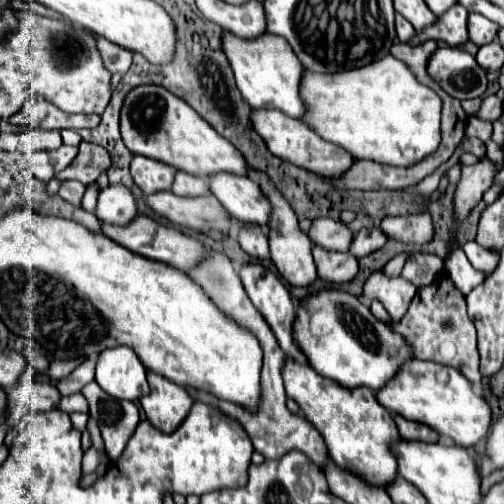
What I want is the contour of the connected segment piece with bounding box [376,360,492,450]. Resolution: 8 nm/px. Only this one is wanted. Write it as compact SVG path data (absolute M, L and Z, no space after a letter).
M408 362L408 366L400 370L400 376L396 376L384 390L380 390L376 398L386 410L426 424L440 436L448 436L454 440L454 444L470 450L478 448L480 442L486 442L488 430L492 426L492 410L488 402L472 390L468 378L464 378L460 370L436 362Z

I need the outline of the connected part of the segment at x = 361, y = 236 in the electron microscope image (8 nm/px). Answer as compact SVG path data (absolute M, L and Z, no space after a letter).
M362 228L360 232L354 234L350 252L352 252L356 258L362 258L362 256L368 256L368 254L376 252L376 250L382 248L384 244L386 244L386 236L384 236L378 228Z

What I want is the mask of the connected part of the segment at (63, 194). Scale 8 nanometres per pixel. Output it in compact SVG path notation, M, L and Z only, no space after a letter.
M64 180L64 182L60 184L58 196L60 196L60 198L64 198L64 200L68 200L68 202L70 202L70 204L74 204L74 206L76 206L76 204L80 206L80 200L82 200L84 192L86 192L86 186L84 186L82 182Z

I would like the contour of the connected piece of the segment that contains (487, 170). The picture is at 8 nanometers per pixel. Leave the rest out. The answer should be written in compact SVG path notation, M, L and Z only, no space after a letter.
M488 156L480 158L474 166L462 166L462 178L458 182L456 196L454 196L456 222L464 220L470 214L470 210L476 206L476 202L494 182L498 170L500 168Z

